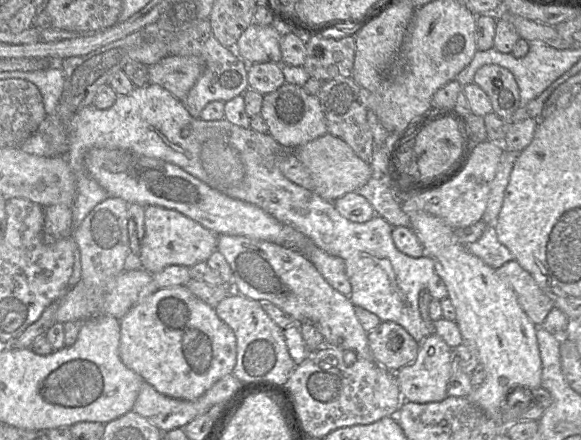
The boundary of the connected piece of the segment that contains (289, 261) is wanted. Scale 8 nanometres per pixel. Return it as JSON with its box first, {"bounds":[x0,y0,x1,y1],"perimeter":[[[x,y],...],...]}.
{"bounds":[217,235,373,359],"perimeter":[[[218,235],[217,250],[224,256],[233,274],[232,283],[227,285],[230,293],[235,291],[249,299],[269,301],[290,315],[297,323],[312,323],[322,334],[327,346],[353,350],[363,358],[373,359],[368,344],[368,332],[361,326],[350,298],[334,289],[304,255],[272,242],[232,235]]]}

